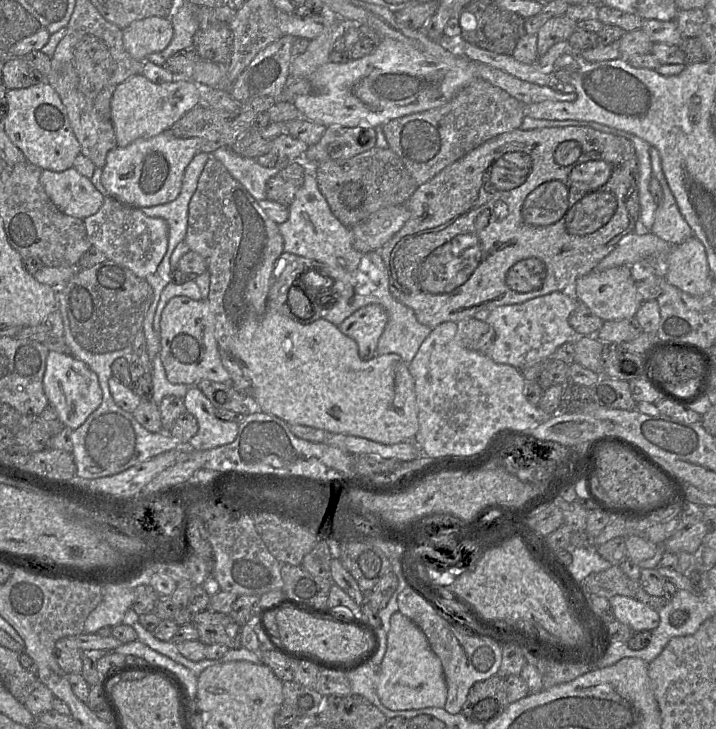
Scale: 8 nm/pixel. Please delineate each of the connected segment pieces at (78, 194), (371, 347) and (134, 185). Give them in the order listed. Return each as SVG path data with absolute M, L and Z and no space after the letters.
M74 167L62 172L43 170L40 183L54 205L69 216L84 220L97 213L104 203L105 197L91 179Z
M369 304L346 318L339 329L356 341L360 358L369 360L377 355L378 341L387 322L386 310L379 304Z
M169 130L149 138L139 138L127 147L115 147L102 168L102 183L109 196L132 207L142 208L169 203L181 191L185 170L206 140L178 138Z

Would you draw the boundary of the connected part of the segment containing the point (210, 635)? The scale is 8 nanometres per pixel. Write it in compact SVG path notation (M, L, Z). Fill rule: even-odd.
M204 610L195 614L193 621L199 640L205 645L224 644L229 649L242 647L241 636L244 626L234 621L230 614Z

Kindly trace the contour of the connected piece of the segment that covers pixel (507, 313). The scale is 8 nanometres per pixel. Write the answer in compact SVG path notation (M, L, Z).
M555 291L529 299L523 303L502 305L483 317L495 331L493 344L486 355L497 363L512 365L518 369L551 358L555 350L566 342L575 342L579 335L569 323L578 299L568 292Z

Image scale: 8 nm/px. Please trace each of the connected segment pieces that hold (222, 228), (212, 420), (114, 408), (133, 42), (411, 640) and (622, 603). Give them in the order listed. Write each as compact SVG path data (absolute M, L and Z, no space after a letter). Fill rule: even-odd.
M210 155L199 177L198 186L189 203L188 228L185 243L207 262L210 290L207 302L215 315L215 338L220 351L231 352L232 340L243 321L257 319L267 310L268 293L274 266L284 252L284 241L276 224L259 202Z
M196 385L190 386L184 404L198 422L198 432L189 441L191 448L209 450L232 443L237 437L239 424L220 419L210 400Z
M58 292L58 309L64 325L64 339L71 355L84 362L95 372L102 390L100 406L73 432L72 455L76 464L76 474L85 479L112 476L164 452L176 448L185 448L185 444L174 438L170 431L162 430L158 433L152 433L146 430L138 423L132 413L123 410L115 403L108 383L112 377L111 365L119 357L125 357L129 364L133 362L131 357L132 346L100 355L86 353L80 344L75 342L75 337L72 337L69 333L63 292Z
M152 16L132 22L123 29L123 45L127 53L135 60L147 61L147 57L155 52L163 51L173 37L173 25L168 17Z
M399 611L395 612L390 618L386 652L377 672L377 695L386 708L393 711L429 707L444 708L447 699L447 686L441 661L431 650L422 630Z
M615 595L609 599L609 602L613 609L615 619L629 626L633 632L652 631L659 625L660 618L658 611L638 600L627 596Z

